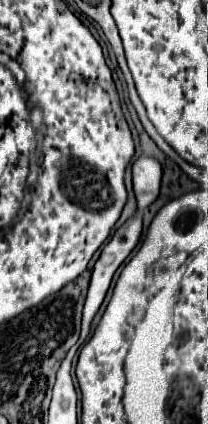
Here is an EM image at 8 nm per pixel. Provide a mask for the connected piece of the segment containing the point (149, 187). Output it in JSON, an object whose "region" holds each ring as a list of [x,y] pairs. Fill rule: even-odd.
{"region":[[[140,157],[132,165],[132,183],[140,211],[148,207],[152,201],[156,201],[160,193],[160,179],[162,179],[162,167],[156,159]]]}

